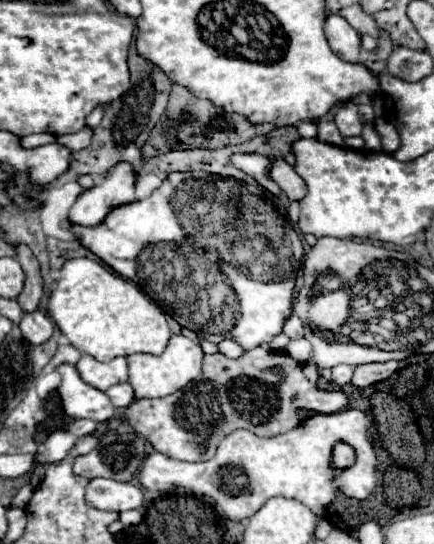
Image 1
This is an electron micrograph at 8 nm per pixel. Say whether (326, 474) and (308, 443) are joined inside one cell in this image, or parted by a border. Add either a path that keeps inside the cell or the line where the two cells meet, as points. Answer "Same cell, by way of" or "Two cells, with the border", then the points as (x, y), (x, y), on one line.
Same cell, by way of (318, 459)

